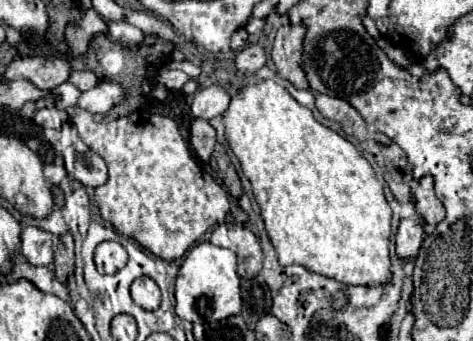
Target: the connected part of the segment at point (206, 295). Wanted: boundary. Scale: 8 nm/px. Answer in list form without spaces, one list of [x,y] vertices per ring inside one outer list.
[[[210,242],[196,244],[184,258],[176,278],[176,314],[192,324],[218,322],[228,316],[240,314],[240,278],[236,274],[236,254],[228,248],[214,246]]]

